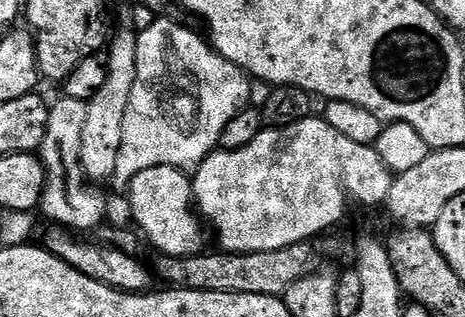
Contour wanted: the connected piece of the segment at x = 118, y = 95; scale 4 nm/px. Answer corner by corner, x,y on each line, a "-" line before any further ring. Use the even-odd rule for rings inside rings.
125,27
113,41
111,38
106,49
106,83
102,83
102,91
98,91
98,95
94,95
87,102
86,123
83,124
82,130
80,168
85,178
96,183
103,183
104,180
107,182
118,163
118,151
122,147
122,122
126,119
126,103
130,103
130,91
134,91
134,75
138,75
137,36
137,30

